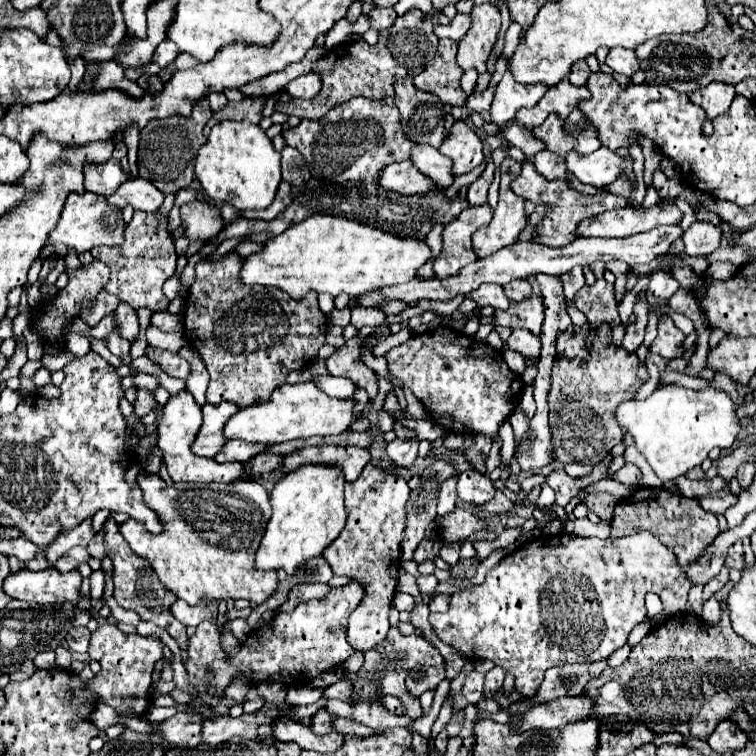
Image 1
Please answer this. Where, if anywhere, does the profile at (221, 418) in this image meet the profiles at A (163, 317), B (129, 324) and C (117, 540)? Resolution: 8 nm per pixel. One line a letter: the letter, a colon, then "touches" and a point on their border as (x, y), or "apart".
A: apart
B: apart
C: apart

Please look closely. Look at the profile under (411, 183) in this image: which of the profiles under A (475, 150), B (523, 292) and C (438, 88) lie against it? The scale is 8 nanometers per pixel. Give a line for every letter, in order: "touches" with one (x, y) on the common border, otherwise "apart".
A: apart
B: apart
C: apart

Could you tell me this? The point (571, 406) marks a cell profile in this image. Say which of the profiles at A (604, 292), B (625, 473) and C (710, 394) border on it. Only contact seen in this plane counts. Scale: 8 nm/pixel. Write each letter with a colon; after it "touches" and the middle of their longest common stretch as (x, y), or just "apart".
A: touches (593, 335)
B: apart
C: touches (615, 414)

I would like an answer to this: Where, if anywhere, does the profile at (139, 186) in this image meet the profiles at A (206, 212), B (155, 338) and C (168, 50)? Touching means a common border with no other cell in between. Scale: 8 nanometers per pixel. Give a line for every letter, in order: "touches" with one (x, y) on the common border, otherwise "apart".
A: apart
B: apart
C: apart

